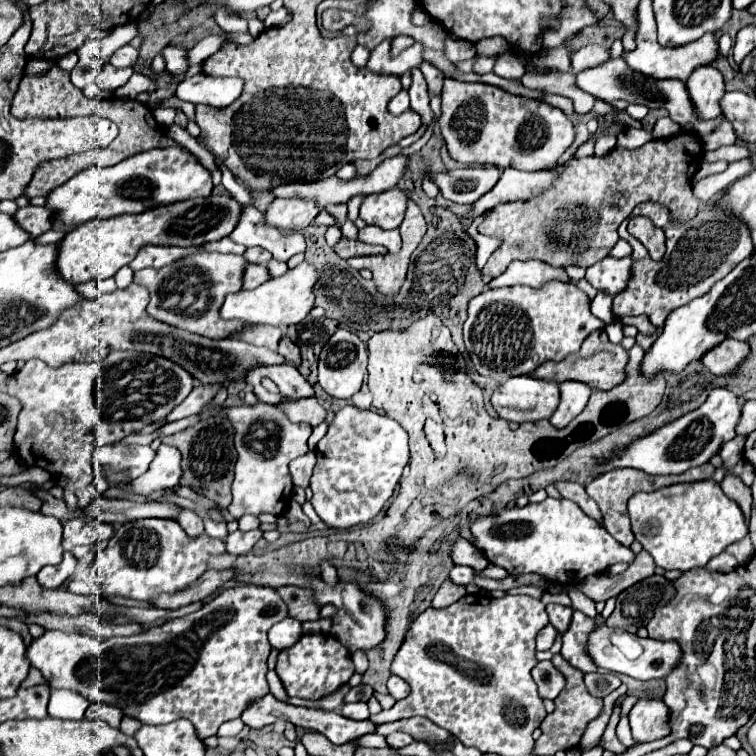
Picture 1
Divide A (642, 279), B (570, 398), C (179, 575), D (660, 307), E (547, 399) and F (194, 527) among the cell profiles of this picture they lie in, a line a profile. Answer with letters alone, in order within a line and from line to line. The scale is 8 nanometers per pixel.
A D
B
C
E
F

